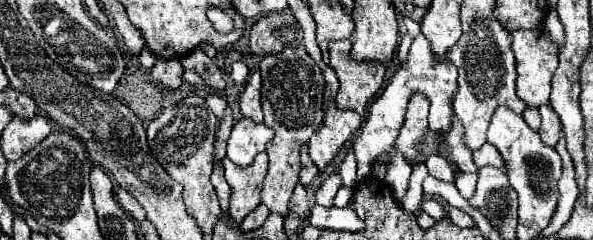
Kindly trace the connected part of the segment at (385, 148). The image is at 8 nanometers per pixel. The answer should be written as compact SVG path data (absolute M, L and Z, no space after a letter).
M422 33L413 40L409 56L407 56L407 64L397 70L397 74L389 80L389 86L383 90L383 94L371 104L367 122L361 128L361 134L353 142L353 150L355 150L357 162L356 183L361 184L364 180L370 178L374 158L387 154L391 163L386 174L386 182L391 186L398 201L407 192L412 172L412 166L406 162L403 154L395 149L399 130L401 130L401 126L405 122L405 112L407 112L409 98L413 94L417 94L417 92L421 92L423 96L429 98L431 114L428 116L428 127L431 131L442 135L451 126L452 100L455 92L457 92L457 76L459 76L457 74L457 66L446 62L436 63L434 53L431 51L429 41Z

